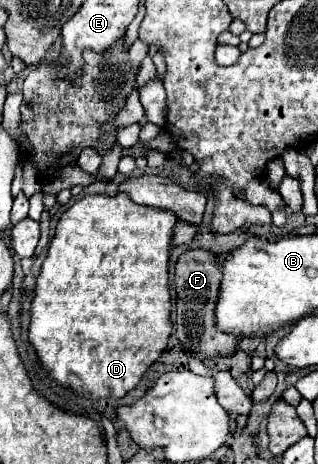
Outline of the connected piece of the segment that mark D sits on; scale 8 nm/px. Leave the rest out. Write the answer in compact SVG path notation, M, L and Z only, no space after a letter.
M124 194L84 196L60 216L56 236L36 280L28 324L28 340L42 368L60 386L86 400L120 400L140 382L148 366L158 360L172 330L168 248L174 222L174 212L140 206Z

